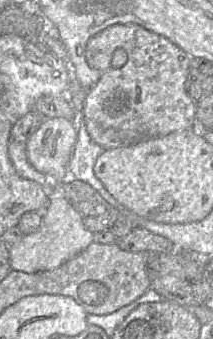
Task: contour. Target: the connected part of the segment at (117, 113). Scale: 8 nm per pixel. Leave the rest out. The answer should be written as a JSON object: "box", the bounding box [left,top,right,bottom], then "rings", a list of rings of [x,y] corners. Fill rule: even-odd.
{"box":[83,24,197,150],"rings":[[[115,24],[89,40],[86,59],[89,66],[102,75],[87,91],[83,119],[91,139],[105,150],[131,146],[195,126],[197,103],[185,89],[192,58],[166,37],[137,24]],[[117,49],[124,49],[128,60],[123,67],[112,69],[111,60]]]}

